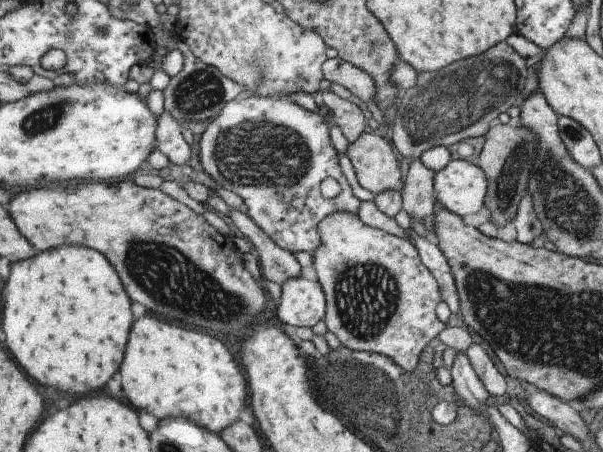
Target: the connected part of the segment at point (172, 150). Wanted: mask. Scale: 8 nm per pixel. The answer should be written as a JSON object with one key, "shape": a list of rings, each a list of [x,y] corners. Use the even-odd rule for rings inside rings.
{"shape":[[[165,109],[158,117],[156,128],[156,147],[161,150],[170,163],[182,165],[190,160],[192,148],[182,136],[181,124]]]}

